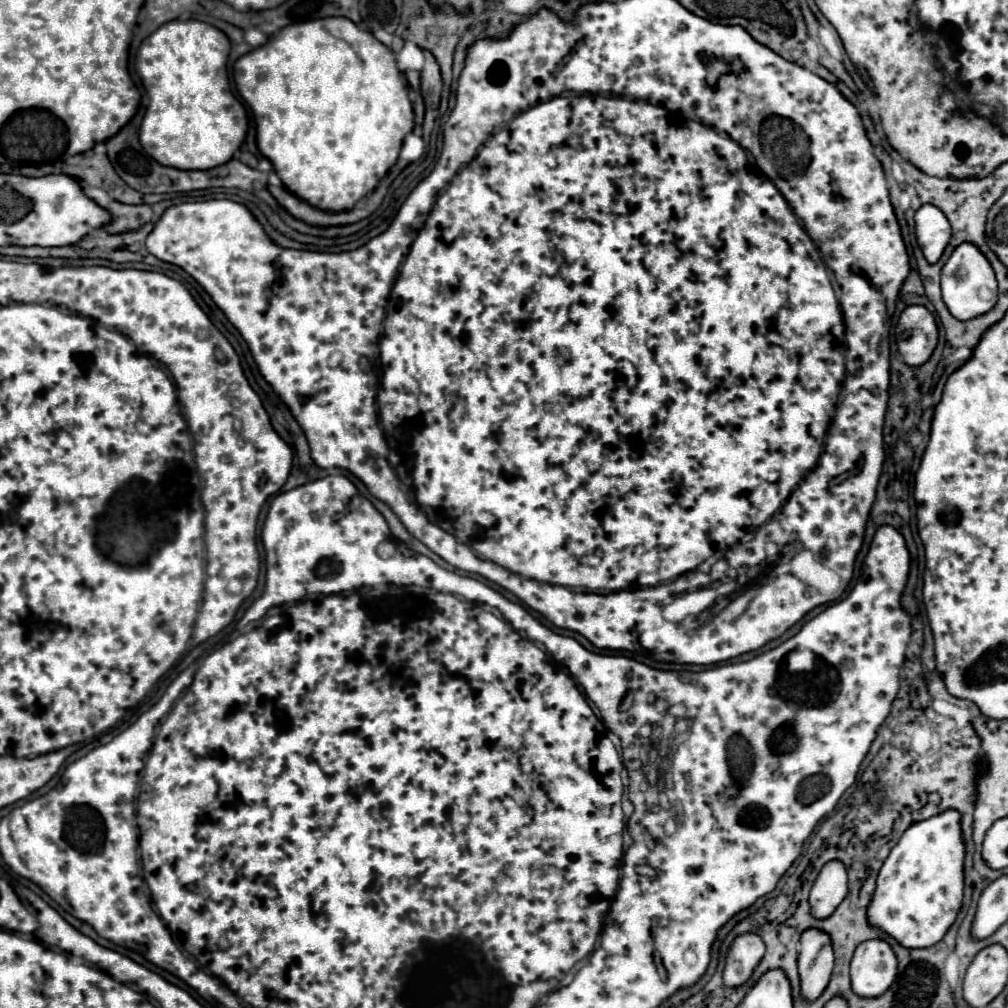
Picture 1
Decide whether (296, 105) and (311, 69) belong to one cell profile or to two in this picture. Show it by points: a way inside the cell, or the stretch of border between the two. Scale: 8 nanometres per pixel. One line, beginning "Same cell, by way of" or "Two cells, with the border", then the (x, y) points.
Same cell, by way of (307, 88)

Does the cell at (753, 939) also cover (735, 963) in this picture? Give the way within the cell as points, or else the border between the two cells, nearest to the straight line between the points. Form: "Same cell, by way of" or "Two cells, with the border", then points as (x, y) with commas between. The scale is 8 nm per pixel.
Same cell, by way of (730, 962)

